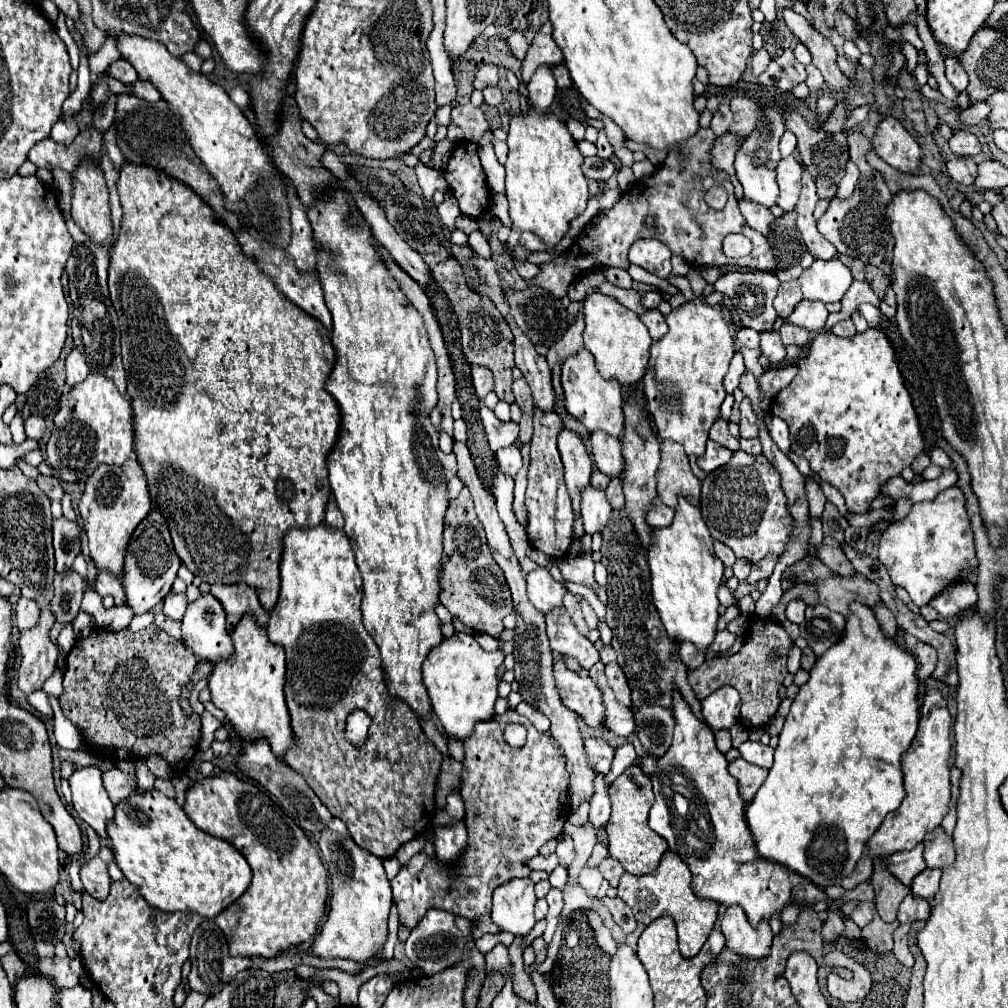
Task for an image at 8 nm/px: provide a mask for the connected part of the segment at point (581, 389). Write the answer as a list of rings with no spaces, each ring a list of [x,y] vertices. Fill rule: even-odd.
[[[583,347],[577,351],[577,355],[571,355],[563,363],[563,375],[561,383],[565,389],[565,407],[567,411],[581,421],[589,431],[603,429],[605,433],[613,437],[621,437],[623,433],[623,395],[621,385],[617,381],[605,381],[599,371],[595,369],[593,355]]]

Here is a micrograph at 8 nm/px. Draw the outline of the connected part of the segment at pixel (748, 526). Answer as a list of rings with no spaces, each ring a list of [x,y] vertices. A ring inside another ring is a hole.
[[[737,451],[727,465],[711,471],[701,483],[701,517],[713,539],[725,543],[739,559],[751,563],[757,563],[771,553],[781,555],[789,541],[791,517],[787,499],[781,491],[777,469],[763,455],[755,457]]]

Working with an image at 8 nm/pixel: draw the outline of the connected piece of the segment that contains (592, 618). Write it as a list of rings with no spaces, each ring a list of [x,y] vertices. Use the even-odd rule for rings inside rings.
[[[585,599],[581,601],[581,611],[583,611],[583,619],[585,619],[587,627],[589,629],[595,629],[597,627],[597,615],[595,615],[595,611],[591,609],[591,605]]]

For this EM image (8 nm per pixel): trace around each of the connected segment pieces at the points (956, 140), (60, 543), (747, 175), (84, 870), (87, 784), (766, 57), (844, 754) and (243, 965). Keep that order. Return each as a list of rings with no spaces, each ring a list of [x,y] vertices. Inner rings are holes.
[[[959,129],[953,133],[953,137],[949,139],[949,147],[955,155],[961,155],[961,157],[973,157],[981,153],[979,139],[971,131],[965,131],[965,129]]]
[[[61,517],[53,521],[53,549],[55,549],[55,561],[57,561],[57,573],[63,573],[65,569],[71,569],[73,559],[81,553],[79,543],[79,525]]]
[[[761,105],[759,113],[763,115],[763,119],[759,121],[757,129],[739,147],[737,157],[735,157],[735,171],[737,171],[737,179],[743,185],[745,197],[759,203],[759,205],[771,207],[771,205],[775,205],[775,201],[779,197],[779,187],[777,187],[777,181],[775,181],[775,167],[781,161],[779,139],[785,133],[785,125],[783,125],[781,113],[775,107]]]
[[[103,843],[101,849],[99,849],[99,853],[97,853],[93,859],[85,861],[85,863],[81,865],[81,871],[79,871],[81,881],[83,881],[83,885],[85,885],[85,891],[87,891],[91,897],[99,899],[99,901],[103,901],[103,899],[109,895],[111,877],[109,877],[109,873],[107,873],[107,865],[109,865],[111,861],[113,861],[113,851]]]
[[[89,765],[75,769],[69,777],[71,783],[71,803],[77,811],[77,815],[91,825],[97,835],[105,841],[107,839],[107,821],[113,819],[113,803],[103,787],[101,781],[101,769]]]
[[[761,48],[753,53],[750,61],[753,75],[759,76],[763,73],[763,71],[767,69],[767,65],[769,65],[771,60],[772,57],[764,48]]]
[[[853,603],[849,609],[851,609],[851,615],[845,617],[847,625],[845,625],[845,633],[841,635],[841,641],[837,641],[837,645],[831,645],[821,657],[817,657],[815,665],[809,671],[809,681],[799,687],[799,693],[793,699],[789,715],[785,719],[785,725],[779,733],[779,745],[775,749],[775,763],[769,769],[769,775],[767,775],[765,783],[759,787],[755,799],[747,807],[747,825],[749,825],[751,835],[755,837],[755,845],[757,845],[759,855],[769,861],[781,863],[781,865],[789,867],[791,871],[807,877],[819,889],[823,889],[827,885],[841,885],[841,881],[847,875],[851,875],[851,871],[855,869],[855,863],[863,855],[865,841],[881,827],[885,815],[899,807],[901,799],[905,797],[901,755],[911,745],[911,741],[917,733],[917,723],[919,723],[919,701],[917,701],[919,679],[917,679],[915,657],[883,633],[883,629],[879,627],[879,621],[875,619],[875,613],[869,607],[865,607],[861,603]]]
[[[205,919],[197,927],[197,931],[193,933],[193,941],[189,945],[189,961],[191,961],[191,973],[187,977],[187,983],[189,983],[191,991],[203,993],[207,997],[219,993],[223,989],[223,985],[227,985],[229,981],[235,979],[235,975],[239,971],[251,967],[251,959],[247,959],[247,957],[231,957],[229,955],[225,935],[221,933],[221,929],[215,925],[213,919]]]

